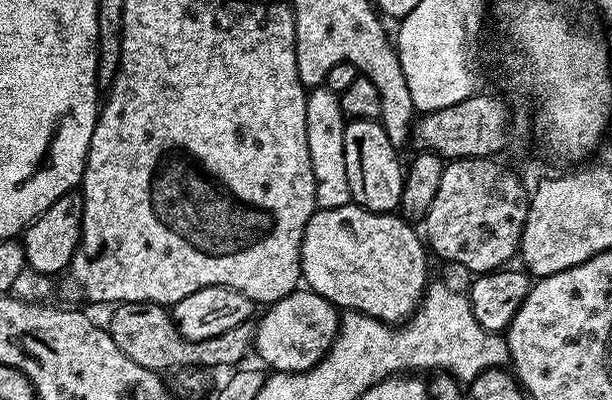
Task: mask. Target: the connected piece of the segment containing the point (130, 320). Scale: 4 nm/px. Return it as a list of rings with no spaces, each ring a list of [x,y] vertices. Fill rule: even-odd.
[[[126,303],[113,310],[107,329],[127,357],[140,366],[152,371],[166,372],[166,369],[200,369],[237,367],[247,352],[251,351],[255,339],[255,325],[248,321],[224,330],[214,338],[190,340],[180,335],[171,313],[165,305],[152,303]]]

